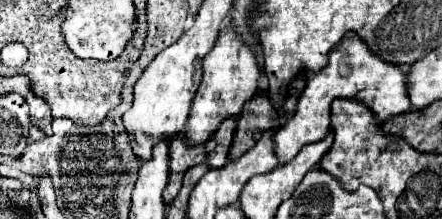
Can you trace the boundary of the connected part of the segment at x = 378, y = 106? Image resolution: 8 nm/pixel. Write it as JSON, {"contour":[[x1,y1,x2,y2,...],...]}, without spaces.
{"contour":[[349,31,343,39,343,49,339,43,329,53,329,63,307,81,303,93,299,95,293,117,287,121,287,125,275,131,273,141,279,163,287,163,301,151,303,145,319,141,327,135,331,123,331,103,337,97,349,97,365,103,369,109,375,111,375,115,381,121,411,111,411,99,407,91,407,71,401,65,385,63,381,57,373,55,373,51,365,45,365,41,355,31]]}

